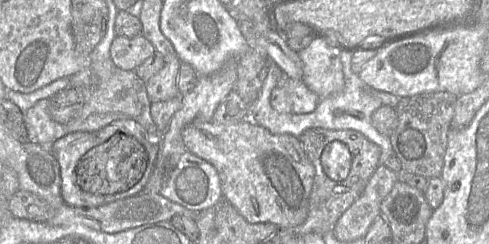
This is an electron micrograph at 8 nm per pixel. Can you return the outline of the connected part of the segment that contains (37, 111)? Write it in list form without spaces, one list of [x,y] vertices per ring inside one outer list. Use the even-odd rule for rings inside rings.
[[[49,99],[36,102],[25,114],[30,142],[49,146],[64,134],[64,125],[55,122],[49,113]]]

